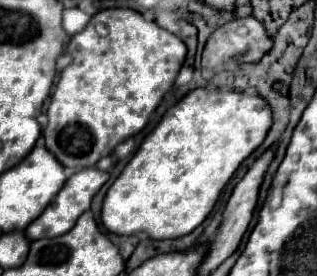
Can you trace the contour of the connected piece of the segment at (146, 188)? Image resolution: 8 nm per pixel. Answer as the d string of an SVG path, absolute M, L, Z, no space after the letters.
M195 88L187 92L175 106L171 106L163 114L161 122L145 136L135 156L109 188L101 212L103 224L109 232L121 236L145 232L153 240L181 238L193 232L209 216L223 186L229 182L239 164L263 144L271 124L271 106L261 96L247 96L239 90L223 92L219 88Z

